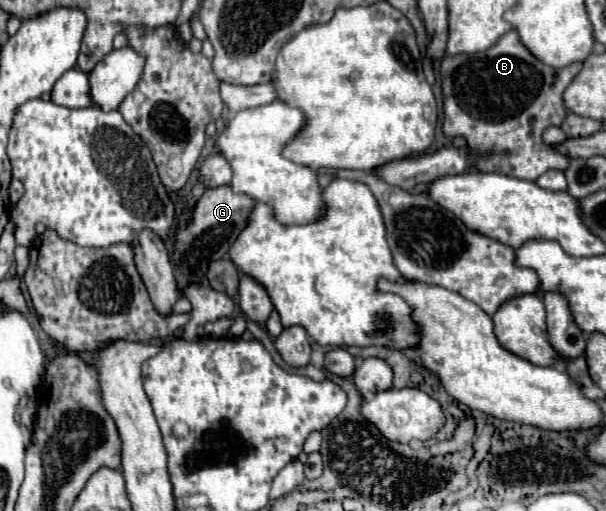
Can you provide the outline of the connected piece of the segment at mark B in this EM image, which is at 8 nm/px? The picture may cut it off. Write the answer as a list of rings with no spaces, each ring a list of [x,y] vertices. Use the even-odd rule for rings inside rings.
[[[509,31],[487,51],[473,53],[473,55],[455,55],[455,57],[447,55],[441,63],[441,87],[445,95],[443,133],[449,137],[463,135],[469,149],[479,149],[479,153],[487,153],[487,157],[483,157],[483,161],[475,165],[475,169],[481,173],[503,173],[509,177],[535,181],[549,169],[567,169],[571,157],[559,153],[551,145],[545,147],[541,135],[547,127],[561,125],[563,117],[567,117],[563,91],[577,77],[581,67],[583,67],[581,63],[571,63],[563,69],[555,69],[541,63],[521,43],[517,31]]]

